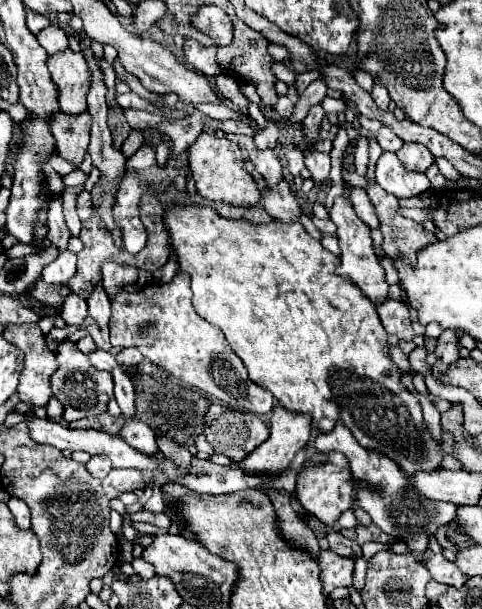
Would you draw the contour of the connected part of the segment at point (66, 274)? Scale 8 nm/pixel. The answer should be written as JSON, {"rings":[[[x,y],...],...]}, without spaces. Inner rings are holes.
{"rings":[[[65,251],[43,269],[43,281],[63,285],[73,277],[73,273],[75,273],[75,255],[71,251]]]}

